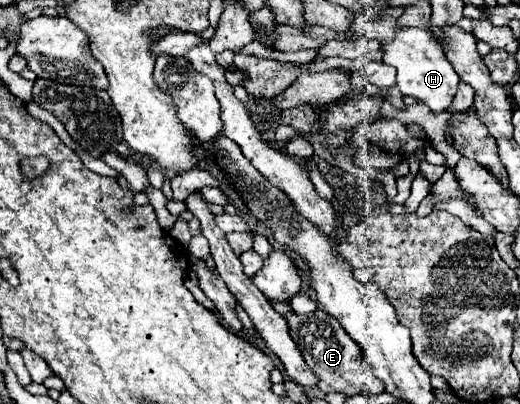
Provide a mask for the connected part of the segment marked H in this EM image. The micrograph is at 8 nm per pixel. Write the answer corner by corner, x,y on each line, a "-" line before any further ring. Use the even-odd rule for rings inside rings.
398,26
394,40
390,42
380,42
382,44
382,52
384,52
384,62
394,66
398,76
398,90
402,94
414,96
420,102
428,104
432,108
434,114
444,112
456,94
456,86
460,82
458,74
454,72
452,64
448,62
448,58
444,56
444,50
440,46
438,40
432,38
432,34
428,34
424,28
410,28
410,26

